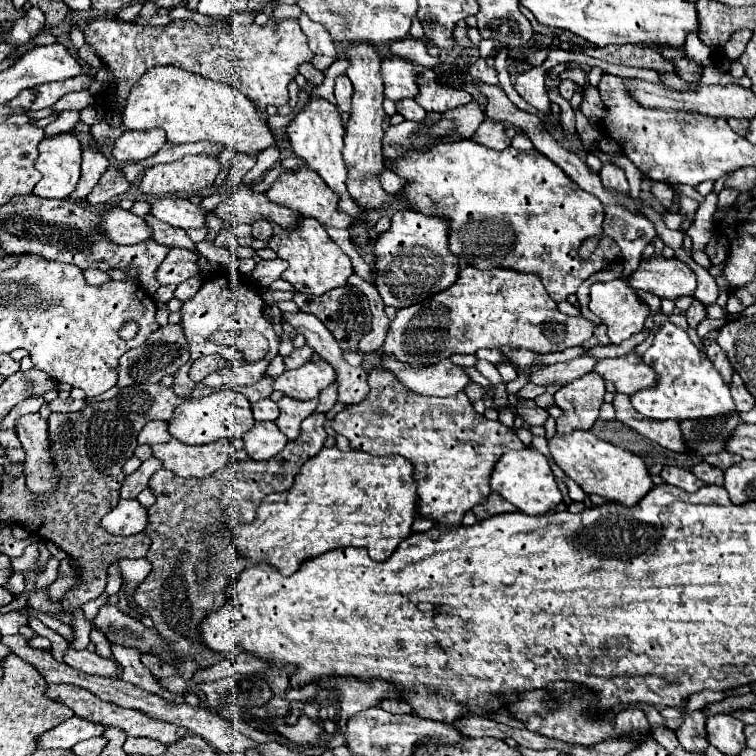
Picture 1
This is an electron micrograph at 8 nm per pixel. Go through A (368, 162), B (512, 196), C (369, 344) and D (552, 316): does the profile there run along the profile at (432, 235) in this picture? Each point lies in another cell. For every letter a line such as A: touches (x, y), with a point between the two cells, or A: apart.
A: apart
B: touches (449, 227)
C: touches (379, 294)
D: touches (432, 294)

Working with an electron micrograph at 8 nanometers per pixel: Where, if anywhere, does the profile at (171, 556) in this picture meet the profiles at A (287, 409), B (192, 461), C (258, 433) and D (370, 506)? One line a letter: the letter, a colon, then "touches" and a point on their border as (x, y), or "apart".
A: touches (300, 425)
B: touches (198, 477)
C: touches (267, 459)
D: touches (261, 503)

